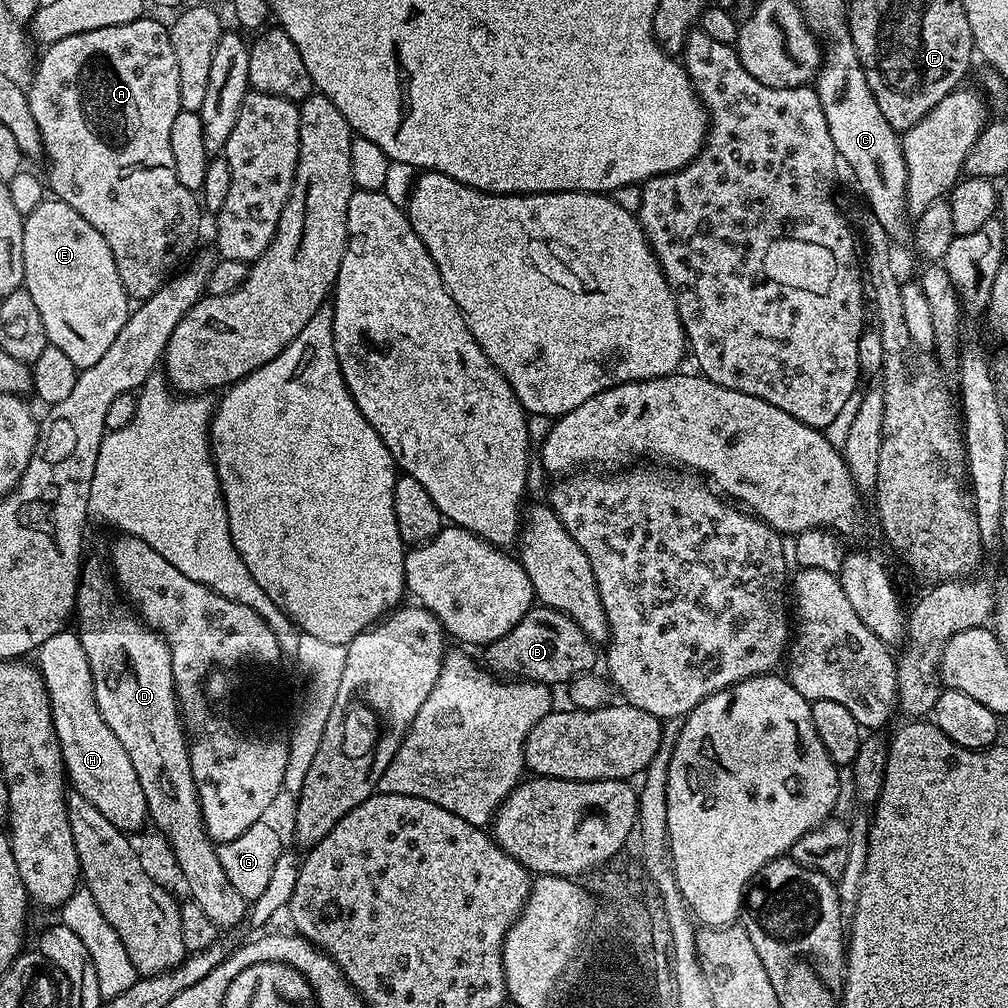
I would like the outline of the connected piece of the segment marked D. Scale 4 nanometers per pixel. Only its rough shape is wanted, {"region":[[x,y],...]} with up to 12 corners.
{"region":[[87,561],[98,710],[217,930],[242,898],[204,829],[168,643]]}

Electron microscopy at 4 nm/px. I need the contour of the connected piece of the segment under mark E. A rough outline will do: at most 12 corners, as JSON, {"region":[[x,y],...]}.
{"region":[[66,202],[24,219],[48,343],[94,366],[128,320],[106,238]]}

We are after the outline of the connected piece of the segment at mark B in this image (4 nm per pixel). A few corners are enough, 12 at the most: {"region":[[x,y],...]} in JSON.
{"region":[[534,606],[483,649],[504,678],[567,685],[597,645],[566,614]]}

